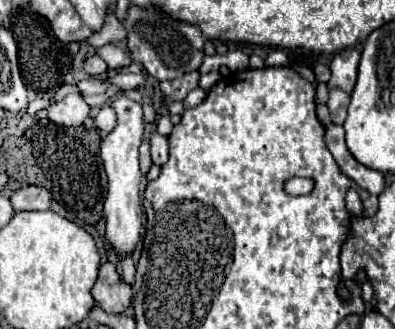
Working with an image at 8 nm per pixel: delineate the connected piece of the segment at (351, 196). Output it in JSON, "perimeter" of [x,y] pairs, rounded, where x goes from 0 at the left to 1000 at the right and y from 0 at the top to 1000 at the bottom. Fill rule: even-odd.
{"perimeter":[[[886,574],[881,587],[876,587],[876,635],[881,641],[891,641],[891,647],[916,647],[916,617],[911,617],[911,599],[906,599],[906,587],[896,581],[896,574]]]}

